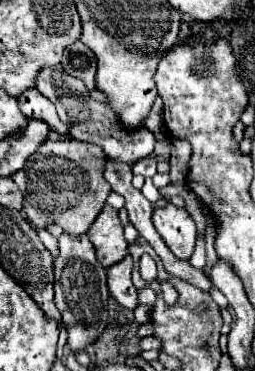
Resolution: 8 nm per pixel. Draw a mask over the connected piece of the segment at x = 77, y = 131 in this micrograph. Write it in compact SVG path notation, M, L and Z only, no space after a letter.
M61 65L41 69L37 75L37 89L57 107L59 119L67 125L73 139L103 147L107 157L119 163L137 163L151 155L155 147L155 135L147 127L139 127L137 131L133 131L133 135L125 135L125 131L121 131L121 123L117 123L117 115L109 111L107 103L95 101L89 95L85 83L81 83L81 79L71 77L67 71L63 71Z

